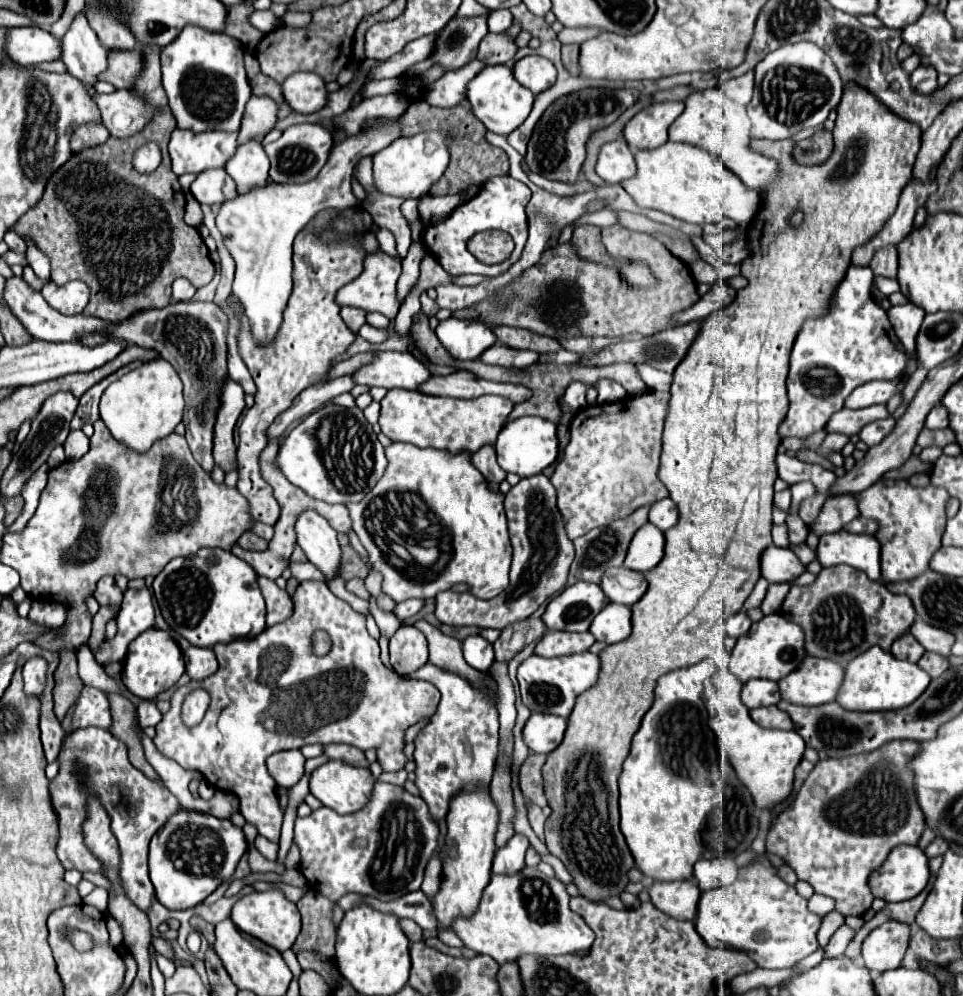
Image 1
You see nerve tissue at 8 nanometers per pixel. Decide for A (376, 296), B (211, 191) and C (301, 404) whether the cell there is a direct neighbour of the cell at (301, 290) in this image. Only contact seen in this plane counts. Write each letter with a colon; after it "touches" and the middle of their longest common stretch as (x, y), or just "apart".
A: touches (349, 282)
B: apart
C: touches (289, 406)

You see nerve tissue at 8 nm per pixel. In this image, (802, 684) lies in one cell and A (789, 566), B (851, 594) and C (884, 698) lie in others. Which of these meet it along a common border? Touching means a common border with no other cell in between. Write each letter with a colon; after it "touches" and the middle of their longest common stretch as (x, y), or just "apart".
A: apart
B: touches (827, 658)
C: touches (840, 683)

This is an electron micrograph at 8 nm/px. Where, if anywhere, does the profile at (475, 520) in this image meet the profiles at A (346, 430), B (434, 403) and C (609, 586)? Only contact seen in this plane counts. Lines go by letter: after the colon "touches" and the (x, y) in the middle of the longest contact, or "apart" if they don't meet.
A: touches (376, 483)
B: touches (433, 447)
C: apart

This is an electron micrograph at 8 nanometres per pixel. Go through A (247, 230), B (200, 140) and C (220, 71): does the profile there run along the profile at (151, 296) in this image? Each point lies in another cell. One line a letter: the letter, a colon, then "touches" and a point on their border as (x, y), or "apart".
A: apart
B: touches (167, 148)
C: touches (172, 116)

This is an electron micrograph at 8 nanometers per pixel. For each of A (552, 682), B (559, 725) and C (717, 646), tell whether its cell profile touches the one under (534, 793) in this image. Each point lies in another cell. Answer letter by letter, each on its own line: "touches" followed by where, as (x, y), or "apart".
A: apart
B: touches (538, 753)
C: touches (543, 781)

